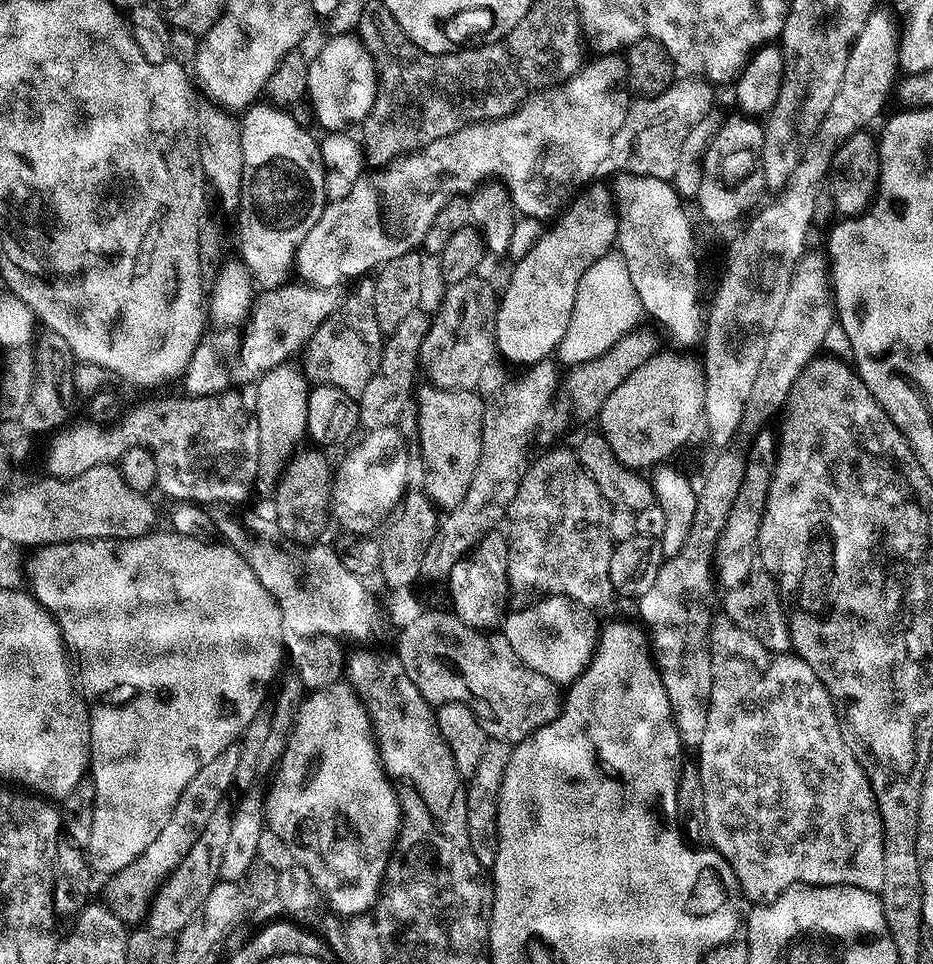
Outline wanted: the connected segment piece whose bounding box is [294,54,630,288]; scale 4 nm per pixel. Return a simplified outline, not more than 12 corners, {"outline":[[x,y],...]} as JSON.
{"outline":[[627,59],[360,176],[294,265],[336,288],[502,182],[551,221],[609,163]]}

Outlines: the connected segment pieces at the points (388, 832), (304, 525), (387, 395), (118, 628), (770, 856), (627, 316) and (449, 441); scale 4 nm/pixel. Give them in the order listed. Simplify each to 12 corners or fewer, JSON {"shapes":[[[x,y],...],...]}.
{"shapes":[[[344,686],[301,707],[267,831],[344,918],[367,913],[400,803]],[[301,451],[277,482],[279,535],[316,542],[330,524],[333,469]],[[429,313],[387,333],[358,397],[361,429],[394,428],[417,387]],[[223,542],[31,553],[88,709],[96,874],[162,834],[284,660]],[[723,614],[703,831],[745,901],[882,890],[826,686]],[[619,254],[578,282],[559,363],[598,358],[641,323]],[[418,392],[422,488],[459,507],[482,454],[486,400]]]}

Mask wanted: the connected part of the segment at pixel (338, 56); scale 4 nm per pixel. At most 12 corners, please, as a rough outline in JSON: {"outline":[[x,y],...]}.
{"outline":[[359,35],[308,62],[315,123],[343,132],[370,114],[376,61]]}

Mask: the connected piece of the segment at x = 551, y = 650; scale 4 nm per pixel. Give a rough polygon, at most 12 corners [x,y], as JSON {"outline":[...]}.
{"outline":[[543,597],[503,621],[521,662],[558,686],[599,645],[591,609]]}

